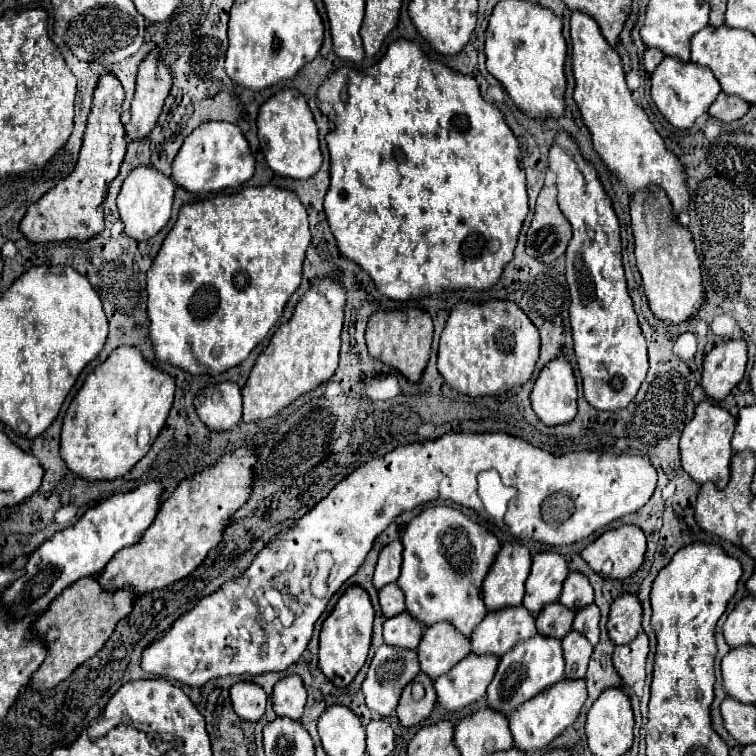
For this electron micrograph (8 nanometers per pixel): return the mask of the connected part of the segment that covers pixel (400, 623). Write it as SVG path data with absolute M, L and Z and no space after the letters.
M402 611L398 617L390 617L384 621L384 643L416 649L422 639L422 625L416 625L412 617L408 619L408 611Z

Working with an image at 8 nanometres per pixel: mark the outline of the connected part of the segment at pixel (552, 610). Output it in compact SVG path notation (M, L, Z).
M556 601L556 605L548 605L548 609L540 611L540 617L536 617L536 629L542 635L562 639L572 629L572 621L574 621L572 609L564 609L564 605Z

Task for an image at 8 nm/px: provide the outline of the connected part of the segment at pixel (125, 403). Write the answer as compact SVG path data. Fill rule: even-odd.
M114 349L108 359L86 377L84 385L66 409L60 455L68 469L88 481L126 475L148 451L148 447L140 449L136 445L136 431L146 427L150 429L150 441L158 437L170 413L174 389L174 379L148 363L140 349Z

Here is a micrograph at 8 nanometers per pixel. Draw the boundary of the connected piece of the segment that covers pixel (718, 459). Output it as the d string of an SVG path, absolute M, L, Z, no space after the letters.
M702 401L696 405L696 415L684 427L682 437L680 437L682 467L684 467L684 471L688 471L688 475L696 483L712 481L712 483L716 483L718 489L726 487L726 483L730 479L730 459L732 459L730 439L734 435L734 427L736 427L736 419L720 405L710 403L710 401Z

